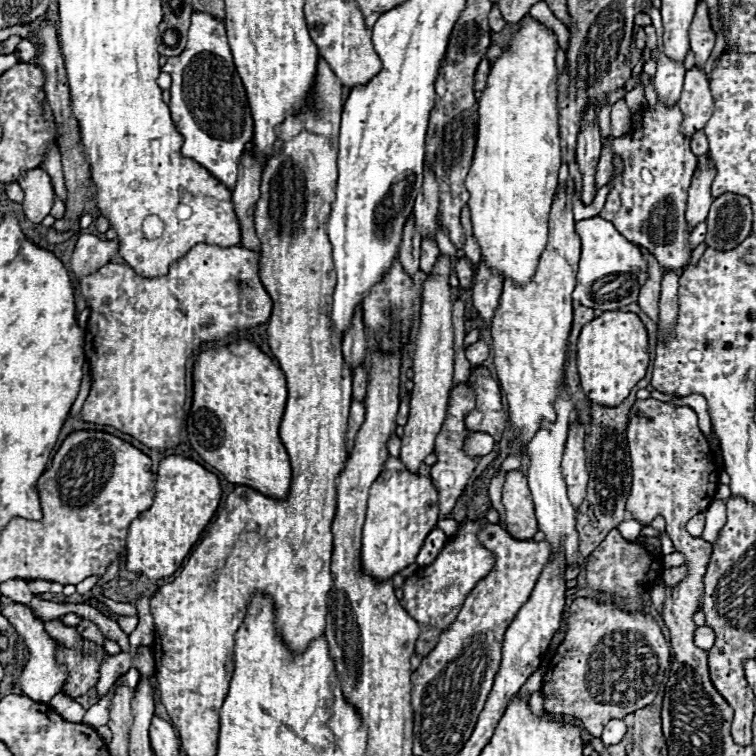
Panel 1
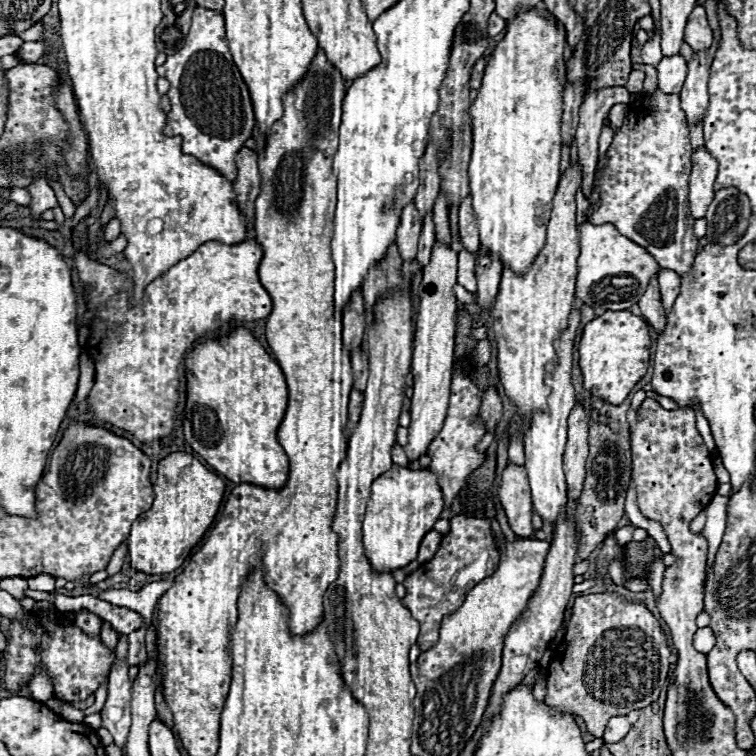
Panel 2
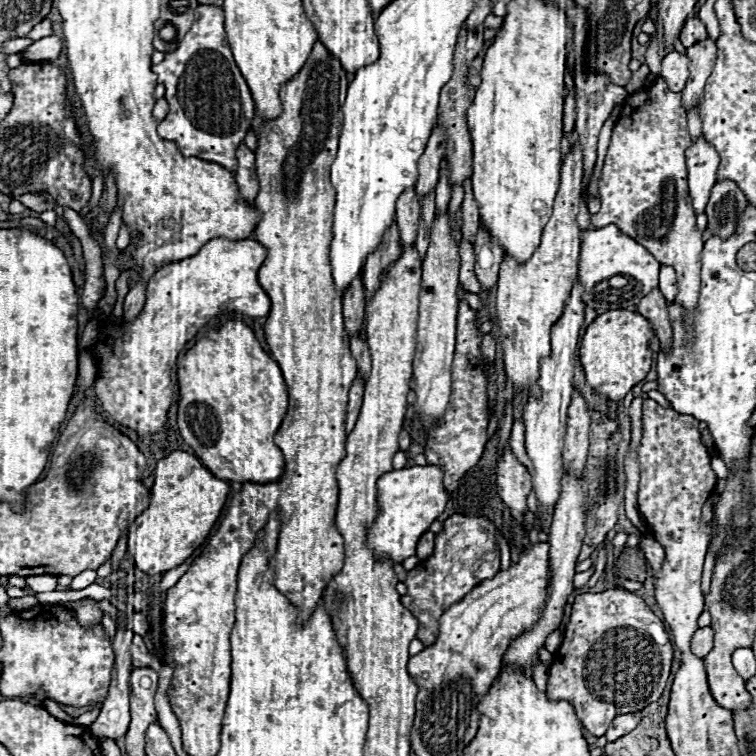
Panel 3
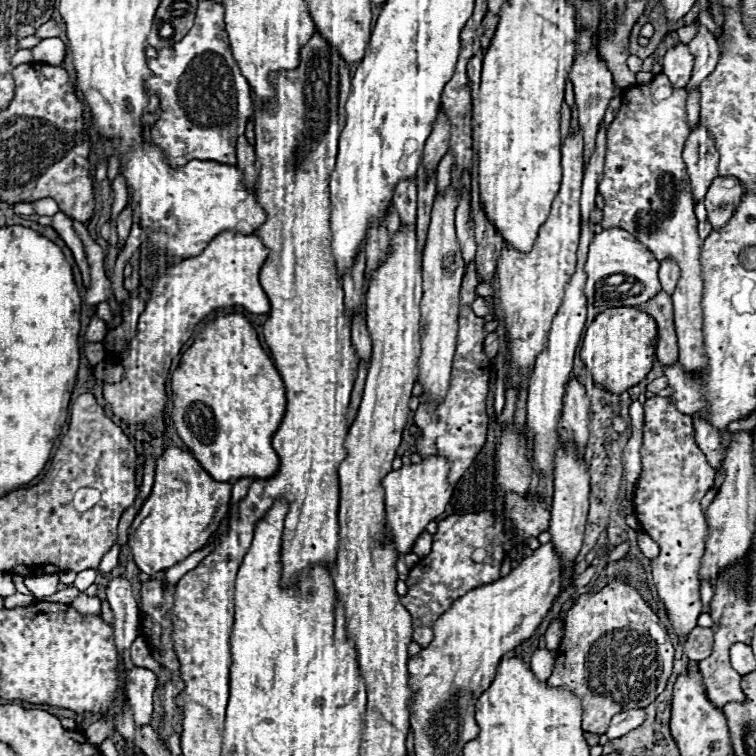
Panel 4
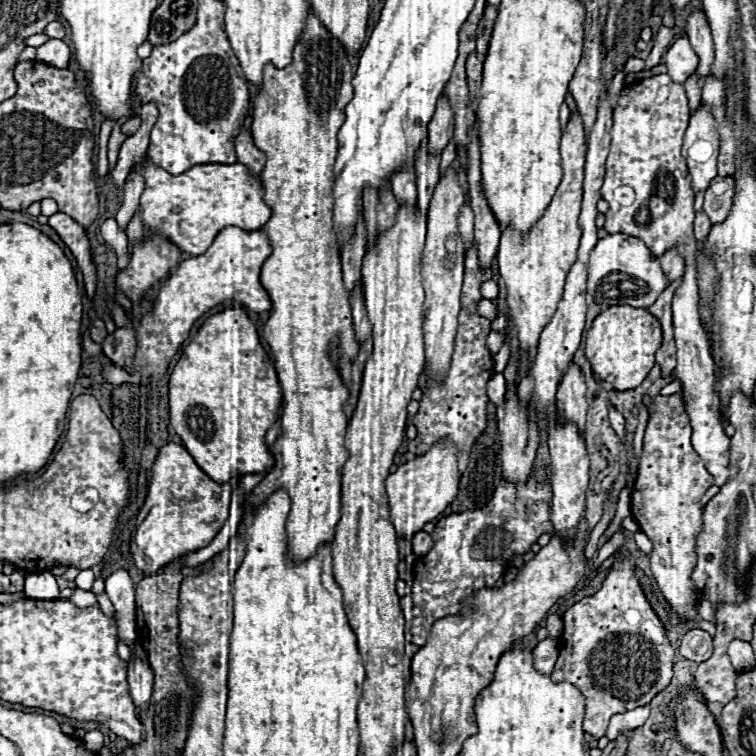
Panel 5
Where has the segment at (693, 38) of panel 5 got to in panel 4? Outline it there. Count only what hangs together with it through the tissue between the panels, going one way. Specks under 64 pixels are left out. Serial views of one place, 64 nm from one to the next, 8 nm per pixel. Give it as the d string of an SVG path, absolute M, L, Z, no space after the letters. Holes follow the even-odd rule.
M700 26L696 38L688 44L692 56L694 56L694 70L692 70L692 78L686 86L686 90L696 90L700 88L700 82L712 74L712 70L716 68L718 60L720 60L720 48L716 44L714 34L710 34L704 26Z

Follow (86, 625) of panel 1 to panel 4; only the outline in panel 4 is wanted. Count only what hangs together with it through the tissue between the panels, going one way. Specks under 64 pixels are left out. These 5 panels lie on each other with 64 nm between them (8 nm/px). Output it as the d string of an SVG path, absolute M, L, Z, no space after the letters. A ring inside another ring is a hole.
M80 594L74 602L72 602L72 606L80 612L80 614L84 614L84 616L88 616L88 614L100 614L100 598L96 598L96 596L86 596L86 594Z

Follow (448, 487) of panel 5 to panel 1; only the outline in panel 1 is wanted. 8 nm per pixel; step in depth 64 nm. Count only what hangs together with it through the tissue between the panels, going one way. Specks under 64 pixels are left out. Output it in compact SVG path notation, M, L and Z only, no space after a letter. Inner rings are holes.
M388 458L382 474L370 488L366 522L362 528L362 548L360 566L370 578L384 582L392 580L406 566L414 564L424 538L432 532L440 516L438 492L432 480L426 476L416 476L406 470L398 458Z

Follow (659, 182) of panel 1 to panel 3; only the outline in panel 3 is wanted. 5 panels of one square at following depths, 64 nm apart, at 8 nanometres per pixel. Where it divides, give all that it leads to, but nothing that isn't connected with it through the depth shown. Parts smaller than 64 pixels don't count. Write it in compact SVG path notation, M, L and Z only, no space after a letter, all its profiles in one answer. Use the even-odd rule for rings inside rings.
M662 78L656 80L654 86L634 92L622 104L620 118L612 130L610 148L604 160L604 170L600 178L600 200L602 208L592 216L592 224L596 228L616 224L624 234L640 242L660 264L672 266L678 274L678 296L684 308L694 308L700 292L700 252L702 252L702 234L696 230L696 216L692 210L692 202L688 196L688 168L684 152L692 144L690 134L686 130L686 110L680 104L682 94L670 92Z

